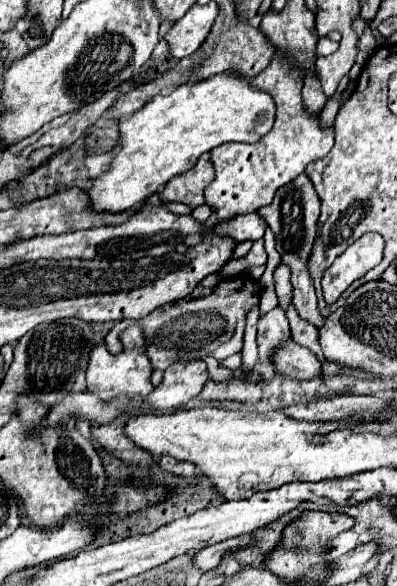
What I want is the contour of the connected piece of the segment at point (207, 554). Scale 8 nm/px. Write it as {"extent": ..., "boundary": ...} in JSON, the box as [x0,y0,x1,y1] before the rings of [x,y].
{"extent":[193,536,249,570],"boundary":[[[245,536],[243,540],[231,538],[231,540],[225,540],[225,542],[221,542],[221,544],[203,548],[203,550],[199,550],[199,552],[193,556],[193,566],[199,568],[199,570],[211,570],[211,568],[215,568],[215,566],[219,564],[221,556],[223,556],[227,550],[233,550],[233,552],[235,552],[237,548],[241,548],[243,544],[247,544],[247,540],[249,540],[247,536]]]}

